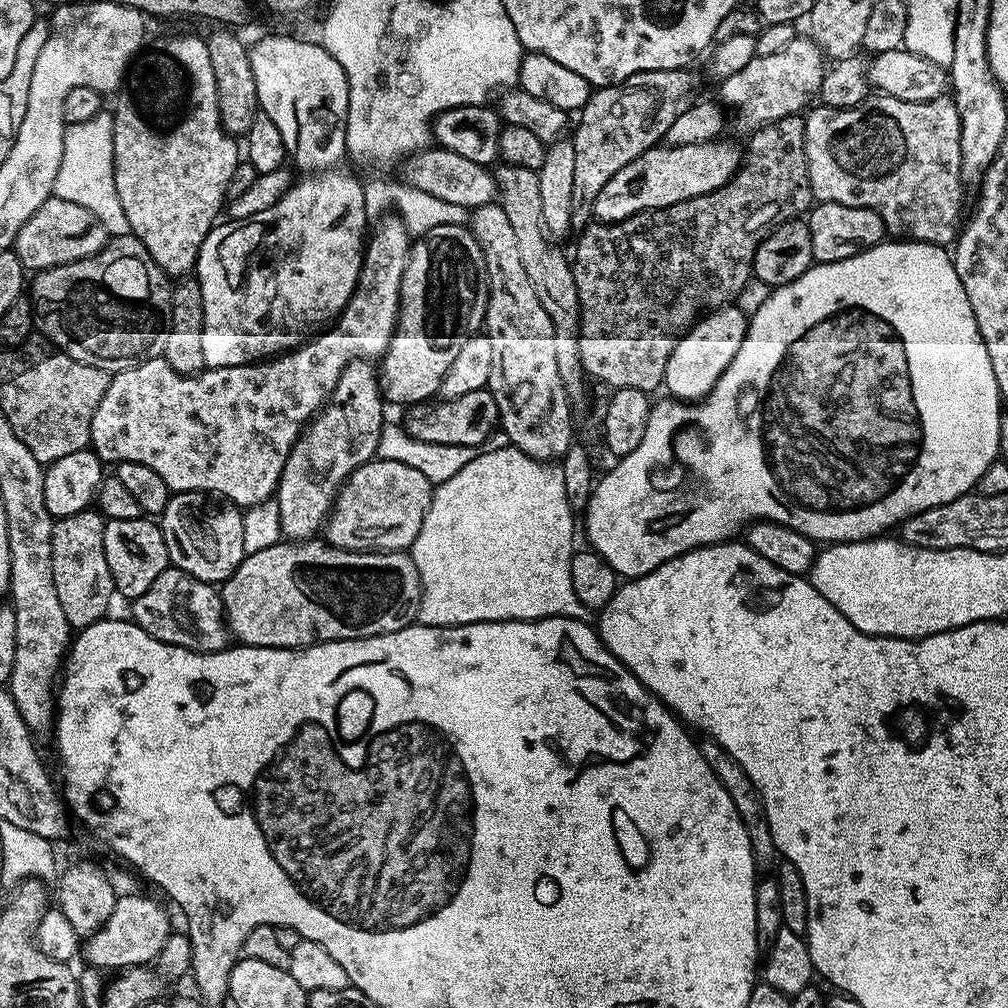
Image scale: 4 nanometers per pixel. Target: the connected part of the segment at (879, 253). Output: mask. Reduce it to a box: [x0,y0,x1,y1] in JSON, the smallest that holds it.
[582,238,1002,578]

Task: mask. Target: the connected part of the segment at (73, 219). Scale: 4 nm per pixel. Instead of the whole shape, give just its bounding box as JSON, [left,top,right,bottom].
[14,195,109,274]

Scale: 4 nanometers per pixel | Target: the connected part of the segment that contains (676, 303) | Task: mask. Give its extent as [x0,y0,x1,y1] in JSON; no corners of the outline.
[570,114,814,394]

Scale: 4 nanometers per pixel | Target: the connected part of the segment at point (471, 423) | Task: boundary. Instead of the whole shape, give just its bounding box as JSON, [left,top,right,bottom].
[402,388,500,449]

